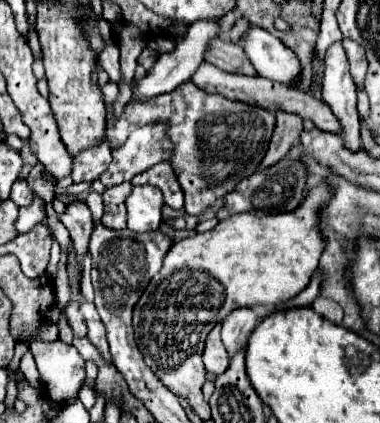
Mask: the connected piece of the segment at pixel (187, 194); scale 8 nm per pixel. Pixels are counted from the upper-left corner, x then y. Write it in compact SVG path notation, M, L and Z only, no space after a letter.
M218 94L196 96L194 100L194 108L182 102L182 98L150 98L148 102L130 102L120 120L108 120L106 134L110 148L114 150L122 146L136 128L168 120L168 134L176 146L172 168L184 190L184 208L190 216L200 216L202 210L212 206L216 198L232 192L240 180L258 170L274 130L274 114L258 106L226 100Z

